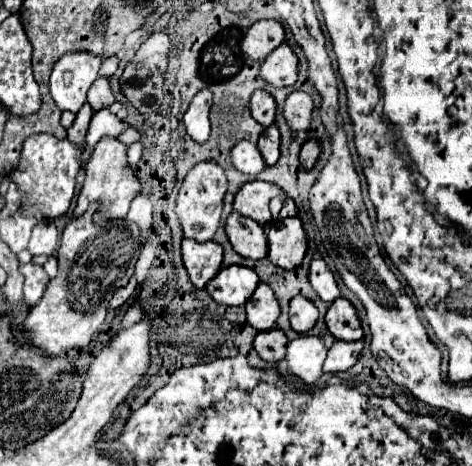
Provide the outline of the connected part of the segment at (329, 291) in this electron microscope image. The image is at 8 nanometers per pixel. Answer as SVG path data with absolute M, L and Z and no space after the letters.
M312 259L310 271L308 271L308 281L324 303L332 303L340 295L334 275L322 259Z

